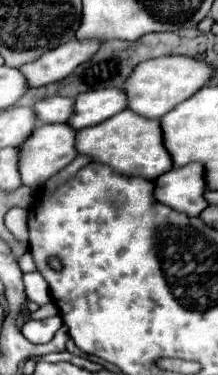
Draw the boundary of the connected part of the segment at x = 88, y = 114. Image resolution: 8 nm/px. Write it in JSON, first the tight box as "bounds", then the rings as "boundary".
{"bounds":[68,89,128,129],"boundary":[[[96,89],[86,91],[76,97],[76,111],[68,121],[74,129],[84,129],[90,125],[98,125],[112,115],[124,111],[128,107],[126,93],[122,89]]]}

